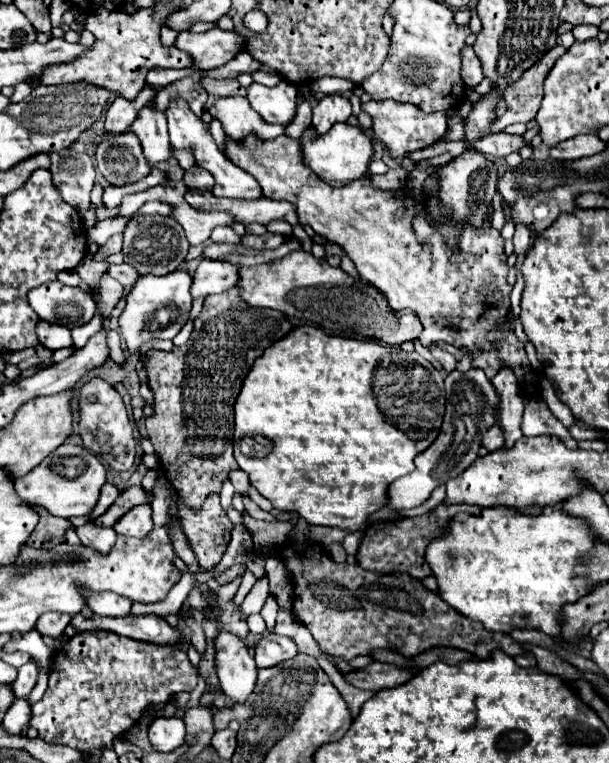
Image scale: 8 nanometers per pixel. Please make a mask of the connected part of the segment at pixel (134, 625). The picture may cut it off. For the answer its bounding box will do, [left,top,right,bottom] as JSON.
[64,613,180,645]

